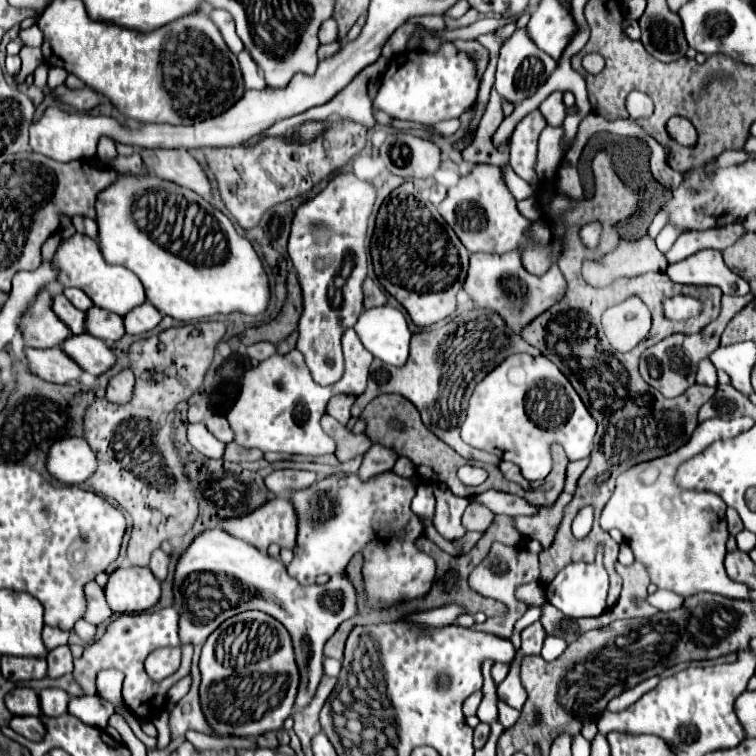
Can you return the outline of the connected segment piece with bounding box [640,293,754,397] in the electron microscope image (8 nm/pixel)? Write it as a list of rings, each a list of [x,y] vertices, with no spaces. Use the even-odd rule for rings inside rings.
[[[748,293],[748,295],[744,295],[744,297],[722,295],[718,319],[714,319],[712,323],[708,323],[700,333],[694,333],[694,335],[674,333],[674,335],[666,337],[666,339],[654,343],[652,347],[644,349],[644,353],[642,353],[642,357],[640,357],[640,375],[644,377],[644,381],[646,381],[648,385],[652,385],[656,391],[660,391],[664,397],[678,397],[678,395],[682,395],[690,385],[696,383],[698,361],[700,361],[702,357],[708,357],[708,355],[720,345],[720,335],[722,335],[724,327],[728,325],[728,321],[730,321],[742,307],[746,307],[752,299],[754,299],[752,293]]]

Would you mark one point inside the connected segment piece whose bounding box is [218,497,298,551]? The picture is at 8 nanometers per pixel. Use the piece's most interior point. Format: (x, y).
(276, 522)

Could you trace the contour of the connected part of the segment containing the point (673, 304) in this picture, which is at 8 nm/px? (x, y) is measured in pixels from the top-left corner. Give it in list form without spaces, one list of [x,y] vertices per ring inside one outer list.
[[[676,295],[676,297],[664,301],[664,313],[676,321],[694,317],[700,313],[700,309],[702,309],[702,303],[698,299],[684,297],[684,295]]]

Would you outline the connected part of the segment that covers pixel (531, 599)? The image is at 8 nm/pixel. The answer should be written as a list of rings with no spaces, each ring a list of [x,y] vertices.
[[[531,582],[530,585],[518,587],[516,595],[518,595],[518,599],[522,599],[524,603],[530,603],[530,605],[542,605],[546,601],[544,587],[539,582]]]

